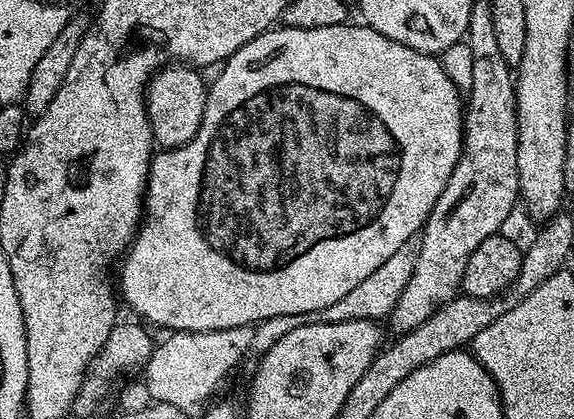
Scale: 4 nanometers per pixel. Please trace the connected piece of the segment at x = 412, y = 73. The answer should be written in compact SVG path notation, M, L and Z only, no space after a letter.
M350 21L339 25L327 25L323 29L299 29L298 27L281 25L276 29L270 29L255 36L251 41L247 41L247 45L243 45L231 58L225 60L216 81L208 84L203 121L199 125L199 133L195 133L195 137L187 145L172 149L161 149L154 154L153 164L149 166L149 186L145 189L143 222L137 232L136 239L133 240L127 254L124 256L124 259L126 259L125 264L121 267L121 291L119 287L119 295L123 303L123 298L125 298L126 305L135 314L142 315L142 317L137 317L144 320L146 324L154 323L157 327L166 327L164 330L169 333L174 331L226 331L232 327L258 325L265 319L279 317L280 314L309 315L310 312L321 311L327 306L335 305L341 298L347 297L351 293L351 289L379 269L397 250L408 244L407 241L413 234L414 238L424 228L425 220L428 219L435 201L439 201L439 193L443 193L443 189L461 157L461 144L463 142L462 92L461 95L457 92L452 77L441 68L440 62L442 60L440 58L427 55L423 51L407 49L407 45L399 45L399 41L391 41L387 37L383 37L383 33L379 33L367 25L356 27L355 23Z

